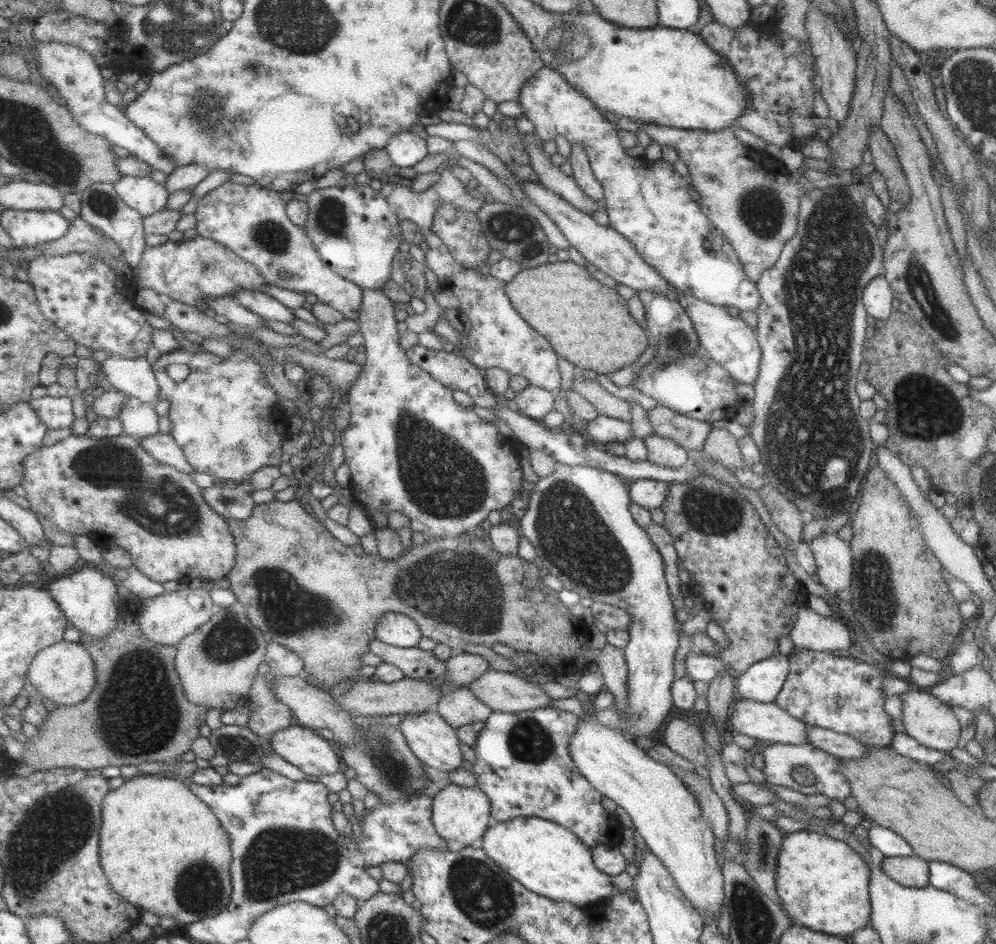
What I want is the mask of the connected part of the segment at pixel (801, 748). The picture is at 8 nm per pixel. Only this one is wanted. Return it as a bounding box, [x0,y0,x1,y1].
[760,742,850,802]

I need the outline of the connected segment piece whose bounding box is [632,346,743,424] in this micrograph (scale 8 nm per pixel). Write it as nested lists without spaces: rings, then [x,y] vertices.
[[[701,346],[696,348],[694,355],[684,356],[675,364],[661,366],[655,359],[648,361],[635,376],[632,388],[655,400],[657,405],[709,424],[731,419],[737,409],[743,407],[743,401],[737,394],[736,381],[710,359]]]

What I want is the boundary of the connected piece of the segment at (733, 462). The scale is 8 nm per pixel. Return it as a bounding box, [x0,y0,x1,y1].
[702,426,746,470]

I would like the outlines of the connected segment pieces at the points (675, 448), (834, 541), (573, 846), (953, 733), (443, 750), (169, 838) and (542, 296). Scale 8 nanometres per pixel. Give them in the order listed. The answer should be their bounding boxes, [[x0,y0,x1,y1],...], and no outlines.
[[642,435,690,468],[809,533,853,597],[481,816,617,906],[898,686,959,752],[399,710,463,772],[100,774,234,924],[504,260,649,376]]

